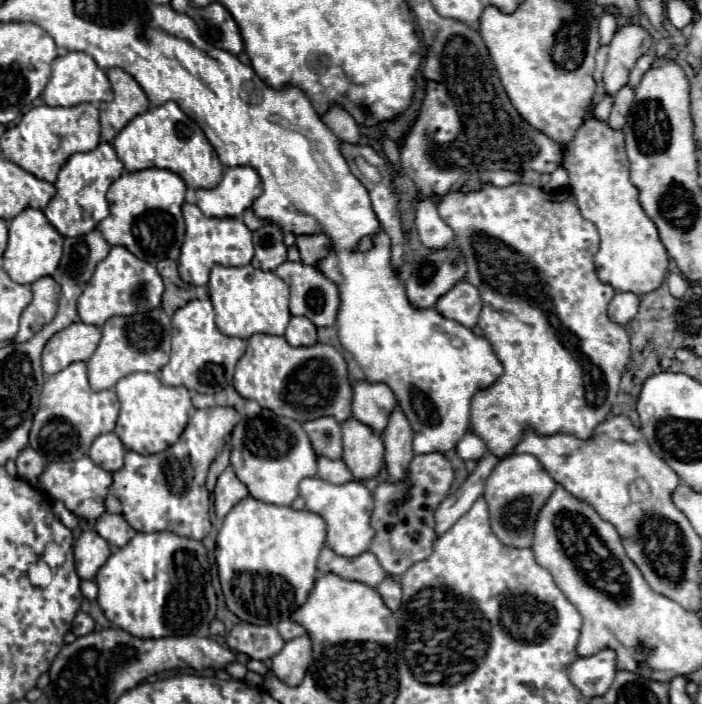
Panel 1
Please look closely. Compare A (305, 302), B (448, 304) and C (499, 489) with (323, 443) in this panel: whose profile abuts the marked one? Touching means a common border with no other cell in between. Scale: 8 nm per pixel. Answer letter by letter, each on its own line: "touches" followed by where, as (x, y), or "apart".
A: apart
B: apart
C: apart

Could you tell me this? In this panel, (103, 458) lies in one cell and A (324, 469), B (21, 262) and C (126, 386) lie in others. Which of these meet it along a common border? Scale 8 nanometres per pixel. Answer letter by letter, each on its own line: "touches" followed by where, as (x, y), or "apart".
A: apart
B: apart
C: touches (120, 440)

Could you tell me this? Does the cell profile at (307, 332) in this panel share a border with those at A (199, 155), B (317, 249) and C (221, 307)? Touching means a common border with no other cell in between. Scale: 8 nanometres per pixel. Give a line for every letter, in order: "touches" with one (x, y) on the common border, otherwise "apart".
A: apart
B: apart
C: touches (287, 325)

